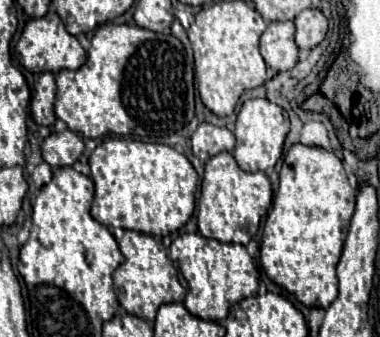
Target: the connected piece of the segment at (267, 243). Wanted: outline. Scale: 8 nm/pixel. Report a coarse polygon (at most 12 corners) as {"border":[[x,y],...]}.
{"border":[[296,143],[264,223],[266,275],[336,299],[356,207],[334,151]]}

